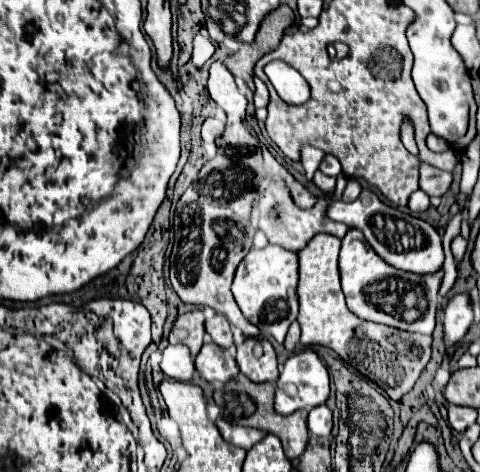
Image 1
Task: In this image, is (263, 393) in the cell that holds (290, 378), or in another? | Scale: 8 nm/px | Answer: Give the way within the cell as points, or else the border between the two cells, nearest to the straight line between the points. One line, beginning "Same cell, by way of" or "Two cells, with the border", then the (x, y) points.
Two cells, with the border (274, 392), (274, 409), (279, 414), (288, 416), (297, 410), (307, 409), (308, 411)

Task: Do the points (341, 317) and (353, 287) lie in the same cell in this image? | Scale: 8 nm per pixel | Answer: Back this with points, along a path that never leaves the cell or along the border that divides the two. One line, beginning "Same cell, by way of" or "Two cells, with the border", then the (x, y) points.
Two cells, with the border (342, 239), (338, 267), (342, 291), (344, 292), (349, 310), (354, 315), (357, 315), (358, 319), (421, 334)

